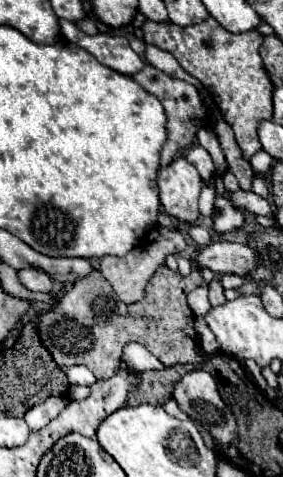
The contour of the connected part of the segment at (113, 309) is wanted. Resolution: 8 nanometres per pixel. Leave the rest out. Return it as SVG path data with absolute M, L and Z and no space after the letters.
M163 265L147 283L143 301L125 305L101 271L93 271L85 279L75 281L51 309L37 315L37 335L61 369L85 365L97 379L109 379L117 371L123 347L131 341L145 345L167 367L175 363L199 363L201 355L197 353L197 333L187 295L201 285L205 281L197 269L189 277L181 277Z

